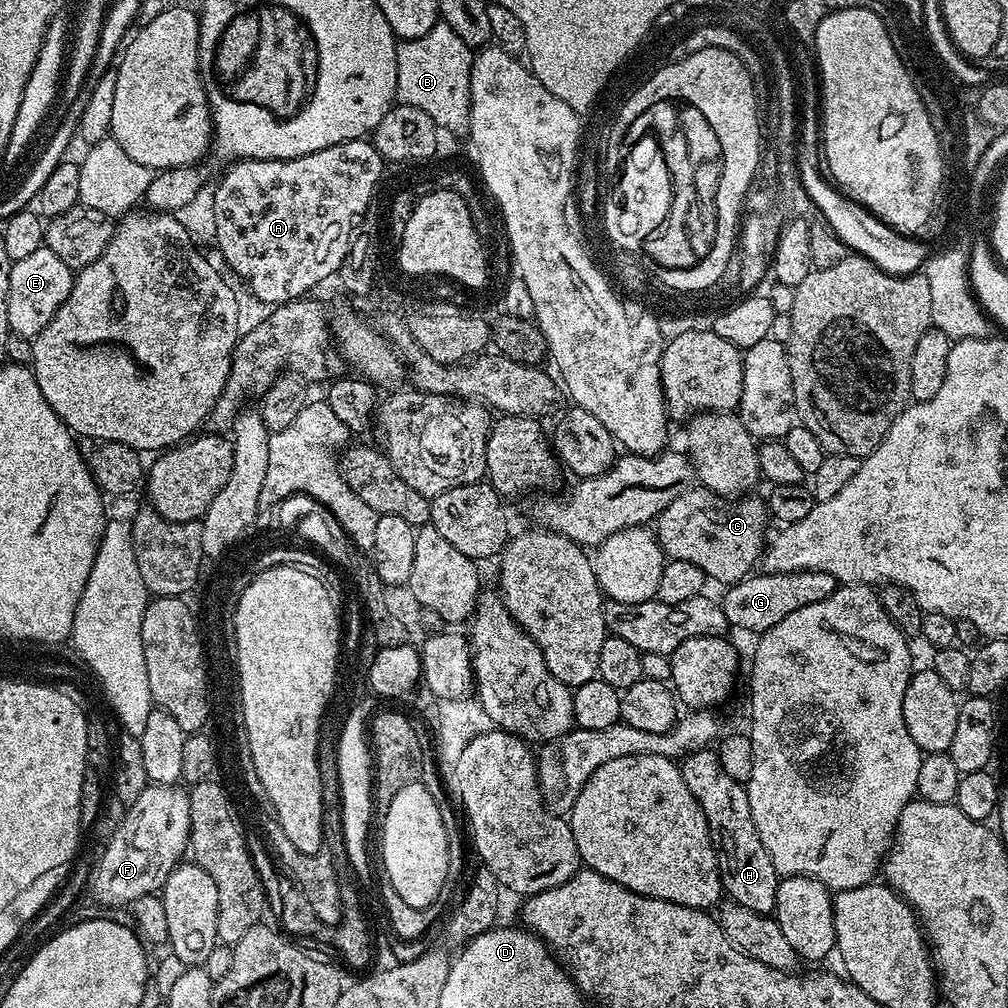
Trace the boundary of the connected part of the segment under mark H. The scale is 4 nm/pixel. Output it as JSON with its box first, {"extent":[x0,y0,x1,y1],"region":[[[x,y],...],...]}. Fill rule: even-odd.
{"extent":[679,747,778,916],"region":[[[711,747],[688,753],[679,761],[679,766],[686,786],[690,786],[690,794],[694,794],[698,806],[702,806],[702,814],[706,814],[706,826],[710,830],[710,838],[720,867],[720,881],[731,903],[746,906],[746,910],[754,910],[763,916],[775,913],[778,877],[774,870],[774,862],[770,862],[770,854],[766,854],[766,846],[762,846],[762,838],[758,838],[758,830],[750,814],[747,787],[734,782],[734,778],[730,778],[730,774],[722,770],[722,762]]]}

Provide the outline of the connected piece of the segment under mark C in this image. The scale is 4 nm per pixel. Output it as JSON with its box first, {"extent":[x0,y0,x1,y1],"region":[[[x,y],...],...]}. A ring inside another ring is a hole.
{"extent":[656,486,770,586],"region":[[[703,486],[687,488],[656,517],[656,541],[668,560],[694,562],[709,581],[717,580],[720,586],[737,584],[759,565],[766,547],[764,527],[770,524],[770,513],[765,501],[754,497],[729,498]]]}

